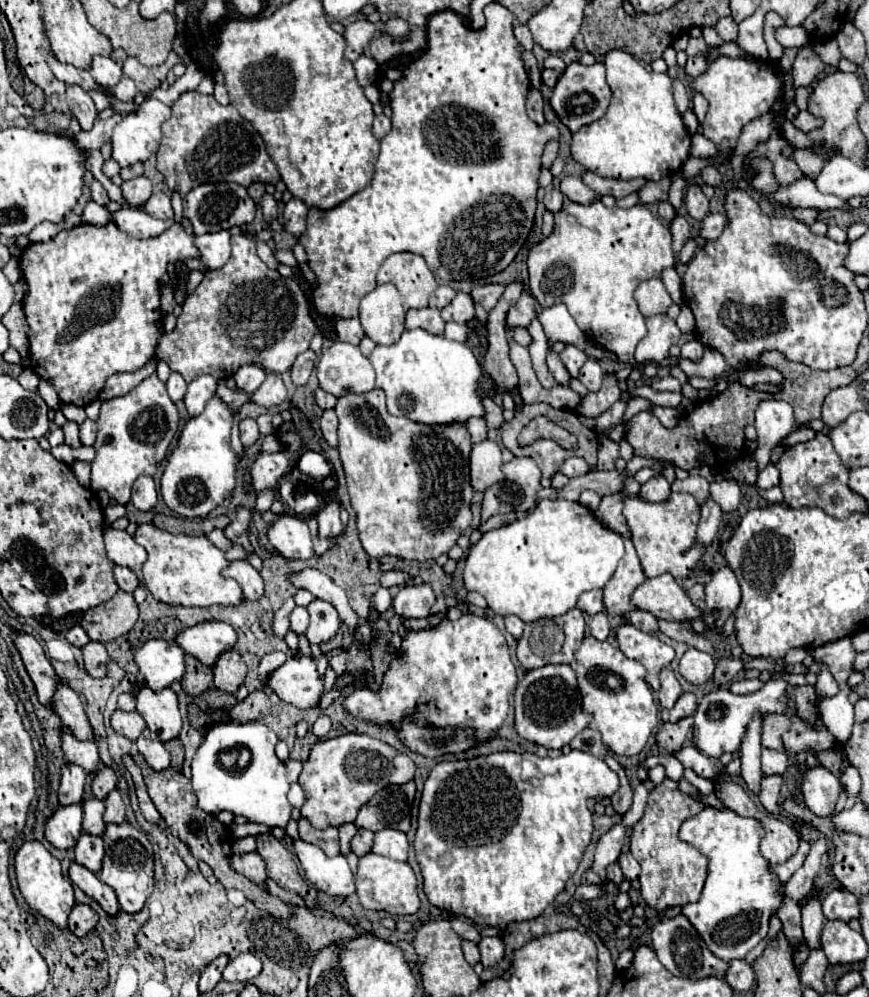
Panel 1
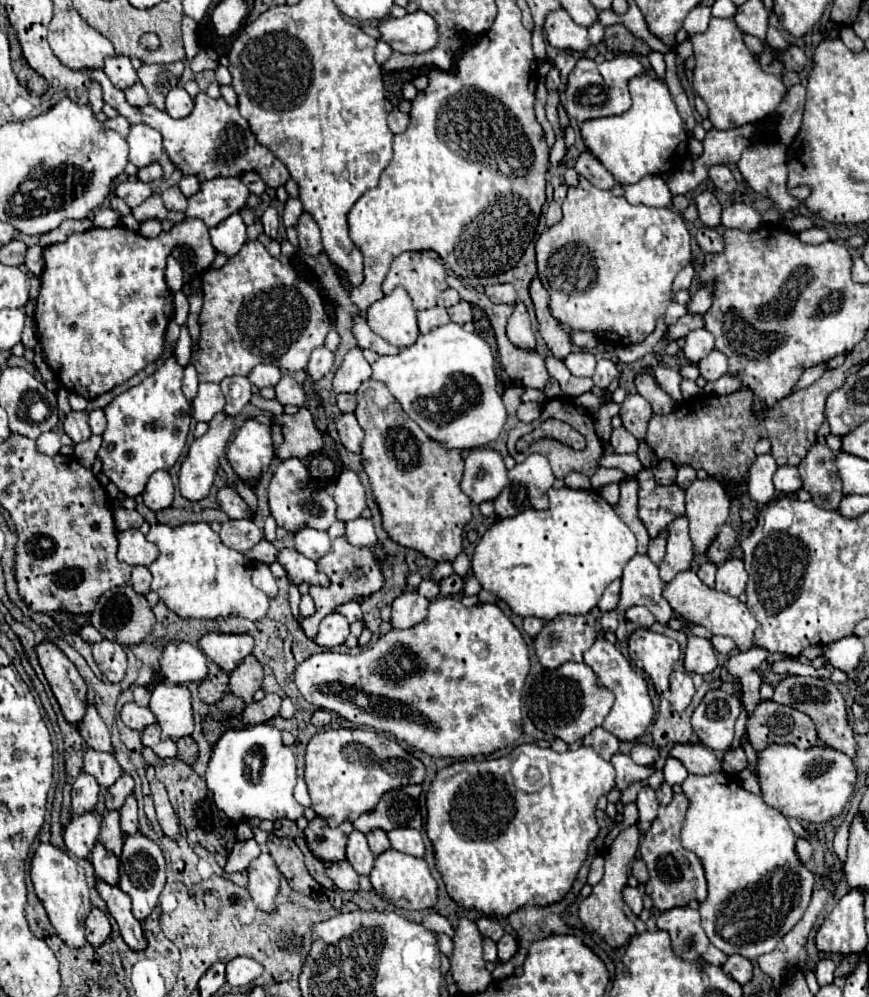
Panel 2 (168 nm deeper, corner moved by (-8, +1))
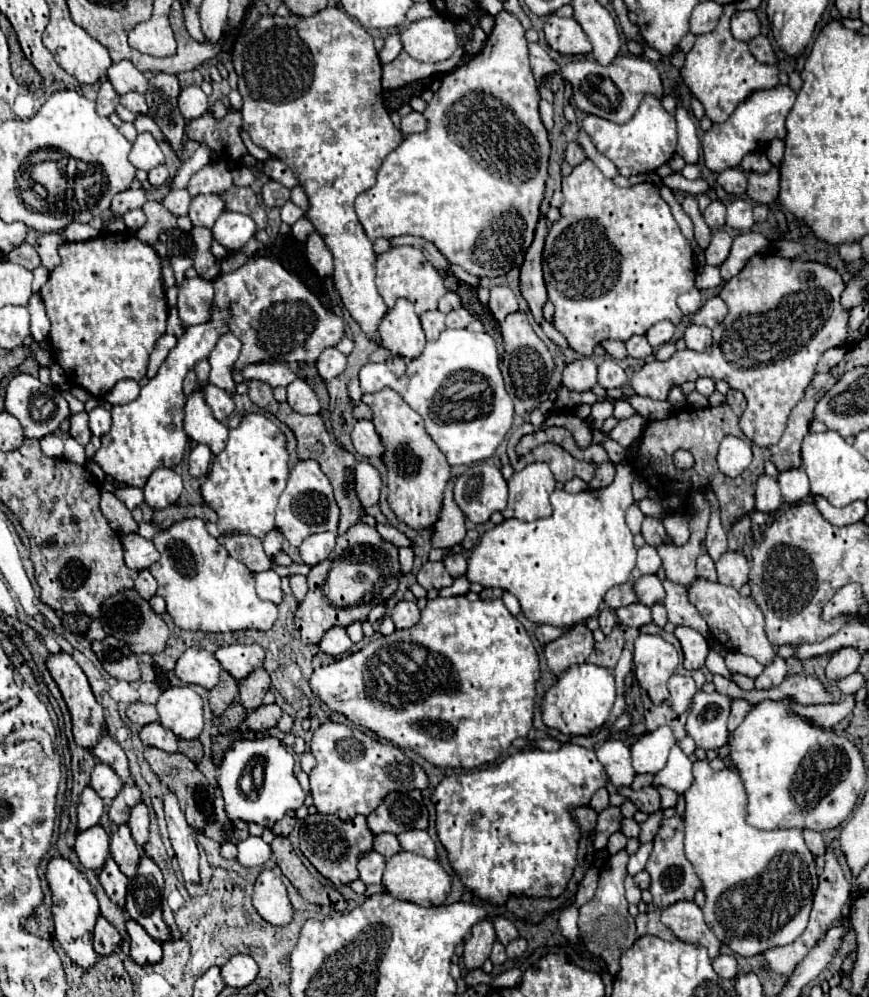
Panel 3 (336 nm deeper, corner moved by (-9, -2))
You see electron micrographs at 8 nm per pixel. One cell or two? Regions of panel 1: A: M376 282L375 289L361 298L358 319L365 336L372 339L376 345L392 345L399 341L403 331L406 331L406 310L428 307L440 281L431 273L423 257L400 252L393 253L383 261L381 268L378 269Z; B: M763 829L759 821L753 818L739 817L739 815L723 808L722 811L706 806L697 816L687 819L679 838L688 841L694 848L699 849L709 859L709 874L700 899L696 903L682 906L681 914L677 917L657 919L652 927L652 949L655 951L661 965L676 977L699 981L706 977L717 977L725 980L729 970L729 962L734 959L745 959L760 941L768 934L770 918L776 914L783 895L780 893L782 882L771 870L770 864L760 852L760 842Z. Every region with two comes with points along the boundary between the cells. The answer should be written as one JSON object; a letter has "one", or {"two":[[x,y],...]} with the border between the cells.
{"A":{"two":[[377,284],[390,282],[400,294],[402,305],[406,309]]},"B":{"two":[[681,914],[687,918],[707,947],[716,956],[728,962]]}}

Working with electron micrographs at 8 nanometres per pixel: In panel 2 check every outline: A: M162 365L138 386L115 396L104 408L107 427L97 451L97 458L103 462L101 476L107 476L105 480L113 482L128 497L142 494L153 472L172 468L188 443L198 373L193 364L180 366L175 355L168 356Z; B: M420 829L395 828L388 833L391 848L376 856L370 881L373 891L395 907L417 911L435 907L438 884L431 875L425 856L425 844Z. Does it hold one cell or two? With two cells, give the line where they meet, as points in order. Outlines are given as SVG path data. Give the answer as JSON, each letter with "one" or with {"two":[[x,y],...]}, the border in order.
{"A":{"two":[[184,367],[181,391],[191,403]]},"B":{"two":[[391,848],[407,853],[422,858]]}}

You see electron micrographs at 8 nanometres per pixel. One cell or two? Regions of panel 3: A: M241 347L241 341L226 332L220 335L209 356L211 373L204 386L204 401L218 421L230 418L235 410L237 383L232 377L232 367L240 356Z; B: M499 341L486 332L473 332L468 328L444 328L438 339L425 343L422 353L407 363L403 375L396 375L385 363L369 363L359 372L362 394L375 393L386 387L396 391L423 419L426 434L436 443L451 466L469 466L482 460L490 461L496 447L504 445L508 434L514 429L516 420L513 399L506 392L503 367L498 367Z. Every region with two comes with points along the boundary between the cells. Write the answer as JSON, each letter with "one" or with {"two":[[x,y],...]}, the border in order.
{"A":{"two":[[208,382],[223,389],[233,398]]},"B":"one"}

